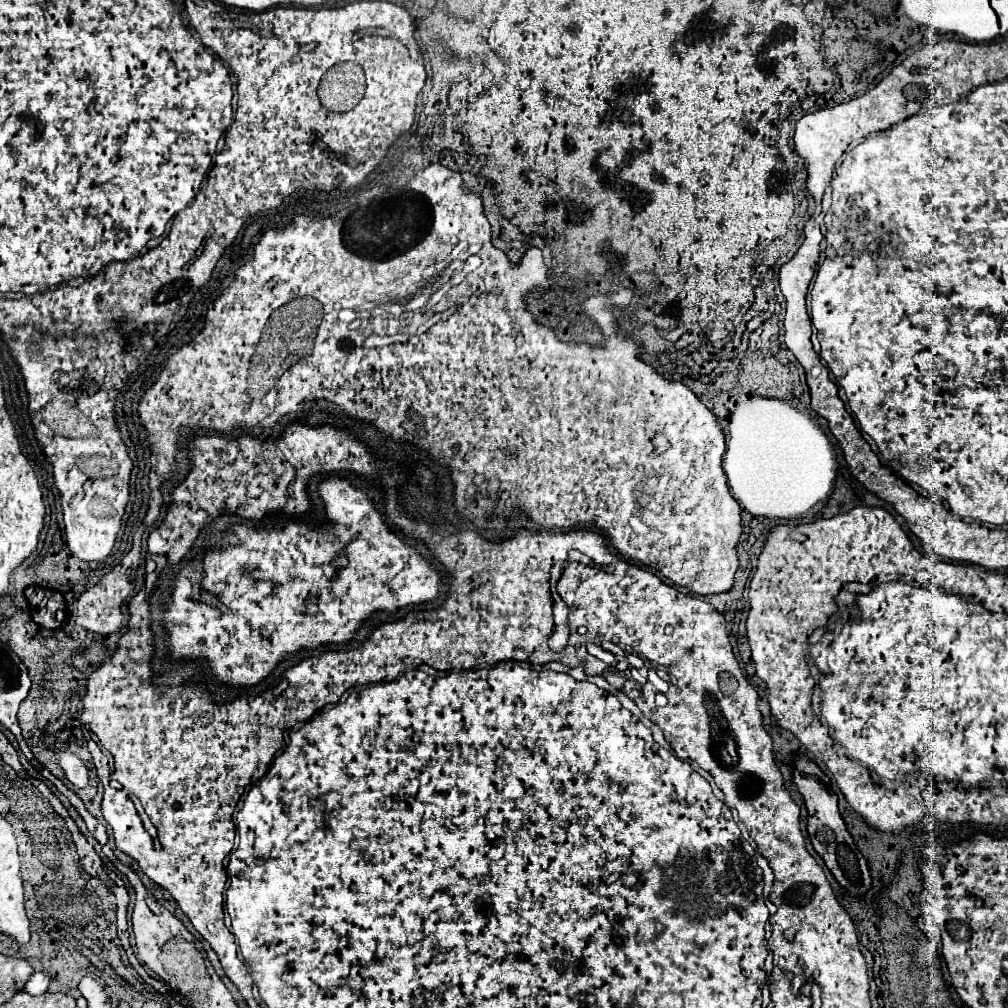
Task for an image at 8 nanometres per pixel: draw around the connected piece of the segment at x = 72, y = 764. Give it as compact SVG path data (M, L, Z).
M70 752L58 754L58 766L64 770L66 778L74 786L84 788L88 784L88 768L84 766L84 762L76 754L70 754Z

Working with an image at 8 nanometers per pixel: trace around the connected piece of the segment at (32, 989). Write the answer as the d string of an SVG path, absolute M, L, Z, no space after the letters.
M34 972L32 978L28 980L28 986L24 988L24 992L36 996L36 992L40 992L40 994L46 992L48 986L50 986L50 978L48 978L48 974L44 974L44 972Z

